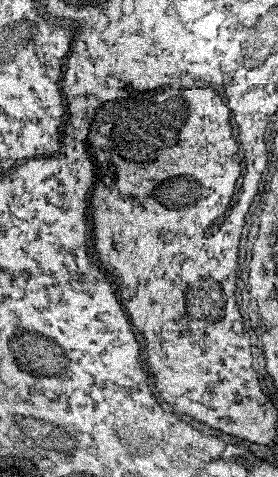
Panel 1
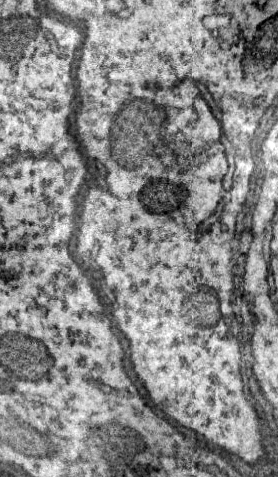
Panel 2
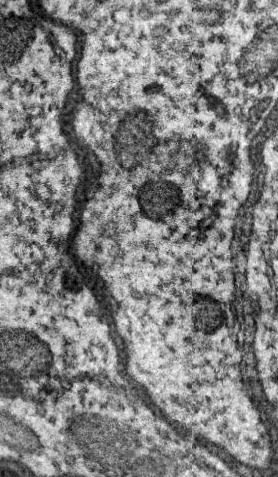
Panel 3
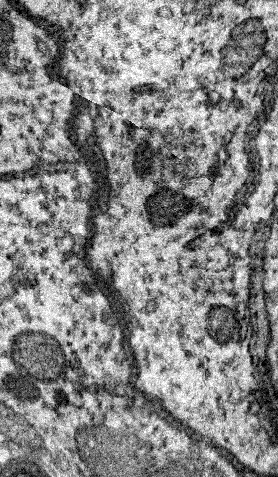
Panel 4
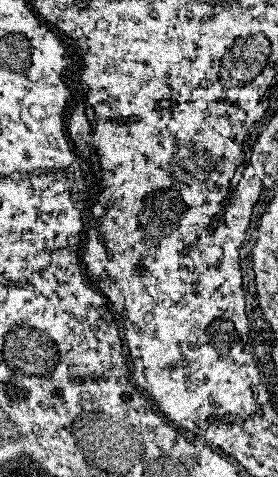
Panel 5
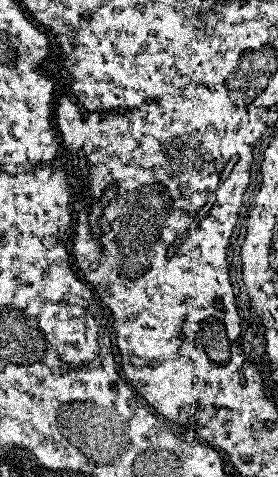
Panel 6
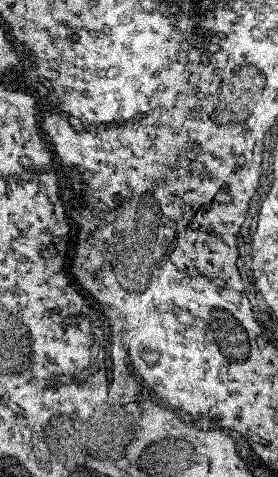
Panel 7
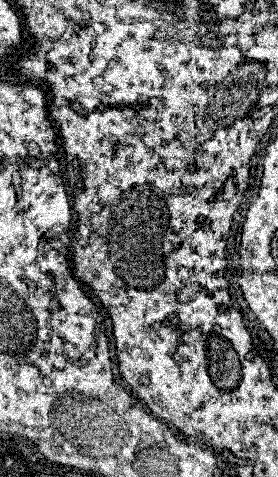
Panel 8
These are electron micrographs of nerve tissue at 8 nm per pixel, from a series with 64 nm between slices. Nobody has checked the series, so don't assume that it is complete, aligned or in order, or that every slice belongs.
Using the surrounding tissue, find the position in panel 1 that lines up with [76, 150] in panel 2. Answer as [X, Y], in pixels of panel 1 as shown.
[82, 149]

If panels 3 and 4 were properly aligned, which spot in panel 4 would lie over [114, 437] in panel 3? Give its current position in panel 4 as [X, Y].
[125, 456]

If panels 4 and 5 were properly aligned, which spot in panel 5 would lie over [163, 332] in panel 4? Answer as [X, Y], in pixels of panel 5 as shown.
[160, 335]

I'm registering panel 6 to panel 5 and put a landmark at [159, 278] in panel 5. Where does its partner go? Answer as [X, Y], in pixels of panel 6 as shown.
[149, 271]

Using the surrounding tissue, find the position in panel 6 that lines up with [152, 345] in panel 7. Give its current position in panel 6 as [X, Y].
[145, 360]

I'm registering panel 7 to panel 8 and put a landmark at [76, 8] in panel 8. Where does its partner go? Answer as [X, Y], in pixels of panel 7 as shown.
[63, 24]

